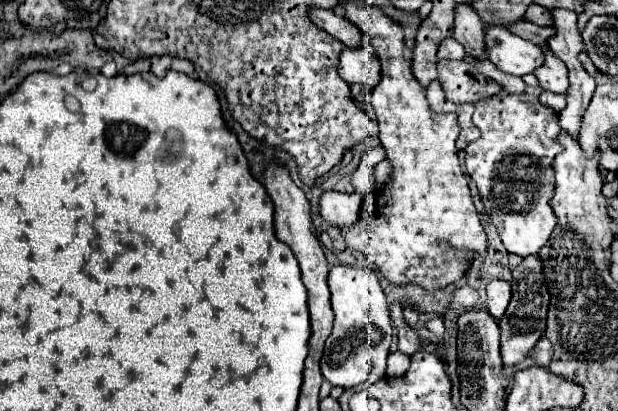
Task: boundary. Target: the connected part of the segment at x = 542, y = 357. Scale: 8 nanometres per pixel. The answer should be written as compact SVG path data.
M541 337L541 341L537 341L537 345L531 351L531 359L535 361L535 365L539 367L549 367L549 361L553 357L553 349L549 345L547 337Z

